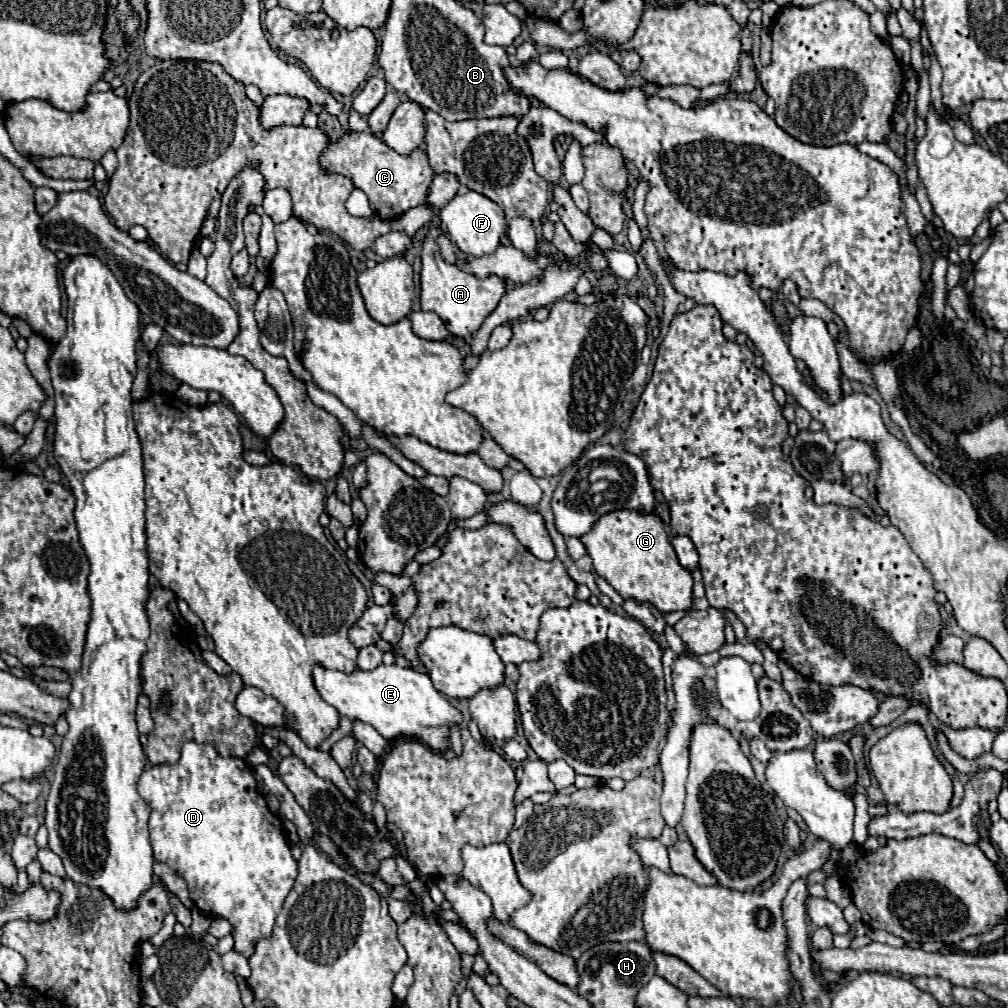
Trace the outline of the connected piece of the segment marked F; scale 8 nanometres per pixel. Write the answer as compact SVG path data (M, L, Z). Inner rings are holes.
M466 192L464 196L454 196L448 202L448 206L440 212L440 220L442 220L442 226L448 230L452 242L462 252L472 254L476 258L496 252L502 236L508 230L508 220L506 220L504 210L500 210L500 206L496 206L496 202L492 202L490 198L484 198L484 194L476 194L476 192Z

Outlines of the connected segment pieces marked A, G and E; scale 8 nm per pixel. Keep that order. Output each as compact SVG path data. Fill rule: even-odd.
M430 226L426 228L426 234L422 236L422 270L420 270L420 304L422 310L436 312L442 322L446 324L448 332L460 338L470 338L482 322L492 314L492 310L498 306L502 294L506 292L504 280L498 276L488 278L476 278L468 272L462 272L456 264L444 262L440 256L440 248L436 238L444 234L446 230L442 226Z
M614 510L604 514L580 540L588 548L594 572L602 576L624 600L650 602L660 612L692 608L692 574L680 566L664 524L656 514Z
M382 664L368 672L354 670L352 674L344 674L338 670L314 666L312 674L316 690L330 706L340 712L340 716L348 716L350 720L360 720L374 726L386 740L414 738L422 740L430 750L444 754L452 748L450 726L460 726L464 722L462 712L432 686L428 674L416 672L412 668Z

